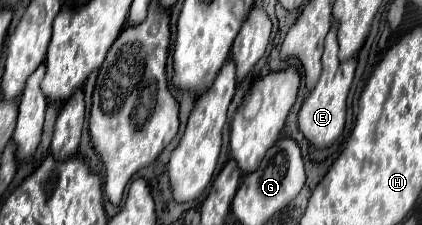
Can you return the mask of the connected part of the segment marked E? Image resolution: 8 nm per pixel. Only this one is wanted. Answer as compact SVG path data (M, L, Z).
M333 22L327 38L325 38L325 52L323 52L323 74L317 86L311 90L307 100L299 110L299 130L315 148L329 148L345 128L345 104L347 94L353 82L353 74L357 68L357 58L349 58L347 62L337 62L337 24Z

